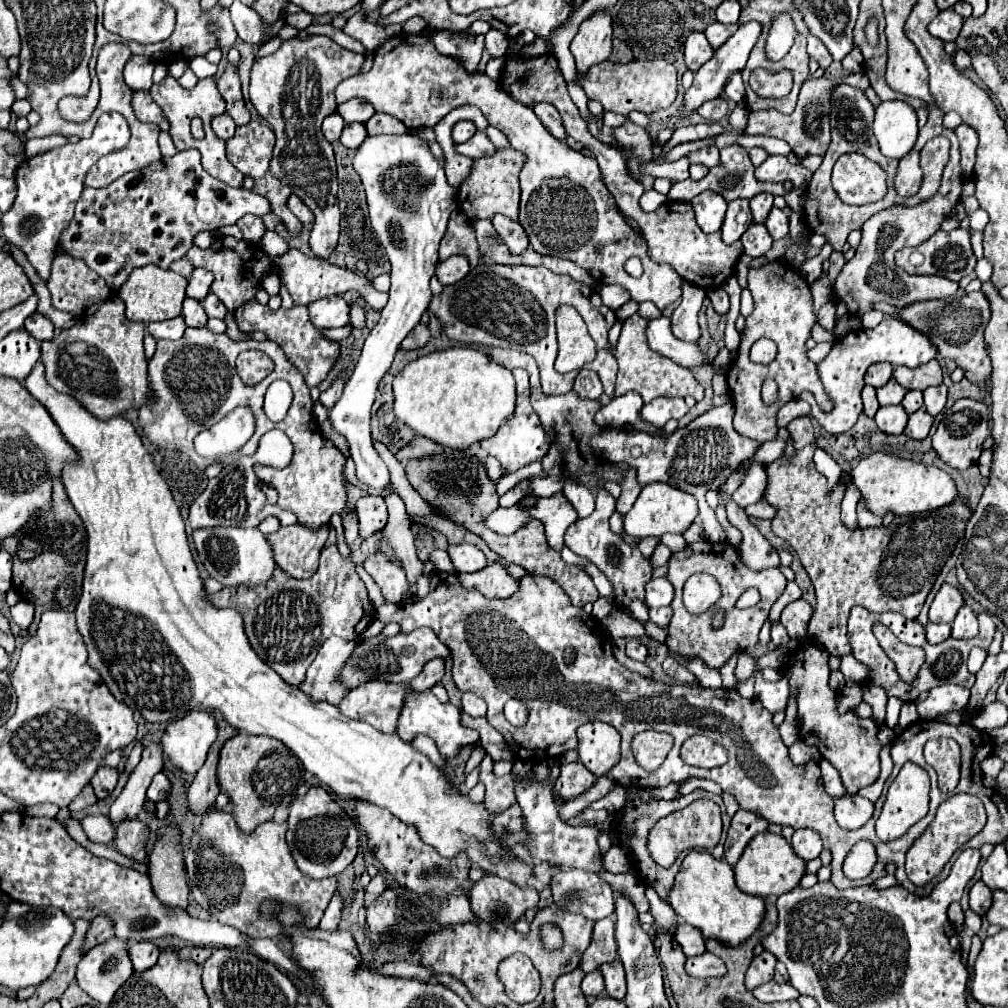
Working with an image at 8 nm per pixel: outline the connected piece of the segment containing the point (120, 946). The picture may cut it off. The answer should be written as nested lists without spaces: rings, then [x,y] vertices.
[[[111,937],[89,949],[77,965],[77,985],[93,999],[109,1005],[117,989],[135,973],[127,941]]]

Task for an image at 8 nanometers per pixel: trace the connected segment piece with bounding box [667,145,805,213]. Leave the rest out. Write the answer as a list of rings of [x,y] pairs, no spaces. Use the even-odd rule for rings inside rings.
[[[727,145],[721,149],[721,159],[719,159],[719,165],[711,167],[709,173],[699,179],[699,181],[693,181],[693,179],[685,179],[685,181],[679,181],[679,183],[673,183],[671,185],[671,191],[669,191],[669,199],[671,201],[691,201],[695,195],[703,193],[703,191],[715,191],[719,195],[723,195],[725,201],[733,201],[733,199],[751,199],[755,197],[757,193],[761,191],[767,191],[767,193],[773,193],[773,195],[783,195],[789,209],[795,211],[795,213],[803,213],[803,201],[805,201],[805,193],[801,189],[793,189],[789,193],[785,193],[783,185],[779,183],[763,183],[763,181],[757,181],[755,175],[753,175],[753,163],[749,159],[749,153],[741,147],[741,145]]]

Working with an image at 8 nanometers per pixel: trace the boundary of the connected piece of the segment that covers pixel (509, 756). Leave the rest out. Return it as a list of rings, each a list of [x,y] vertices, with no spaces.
[[[463,713],[461,723],[469,729],[475,729],[481,735],[481,745],[493,761],[515,761],[515,753],[511,751],[511,745],[507,745],[505,737],[497,733],[487,723],[485,717],[469,717],[467,713]]]

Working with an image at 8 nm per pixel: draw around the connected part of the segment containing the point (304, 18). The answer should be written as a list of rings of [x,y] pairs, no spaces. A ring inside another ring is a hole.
[[[301,11],[301,13],[295,13],[295,15],[287,15],[285,21],[291,25],[291,27],[297,27],[297,29],[307,29],[311,25],[311,15]]]

